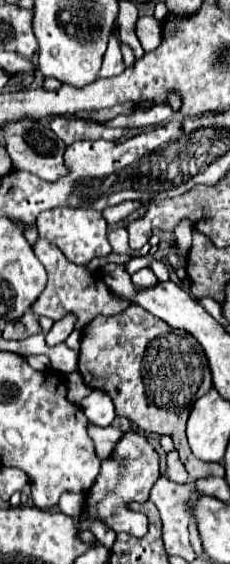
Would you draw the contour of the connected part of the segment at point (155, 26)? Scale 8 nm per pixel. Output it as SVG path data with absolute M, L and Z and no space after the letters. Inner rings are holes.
M141 16L135 24L135 34L145 52L155 50L163 40L163 24L153 16Z

